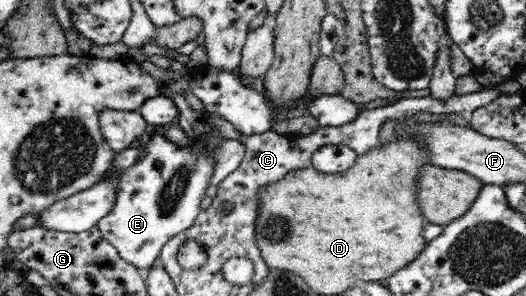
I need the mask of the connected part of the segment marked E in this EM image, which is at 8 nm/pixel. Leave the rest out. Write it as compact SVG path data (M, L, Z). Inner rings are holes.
M154 135L144 146L142 158L123 171L115 204L97 226L103 238L119 251L125 262L130 262L143 273L151 270L163 246L194 224L202 212L201 200L206 197L215 173L215 146L221 146L223 142L225 137L209 135L200 143L178 146L165 135ZM200 149L203 149L203 154L196 154ZM157 162L162 165L157 166Z

